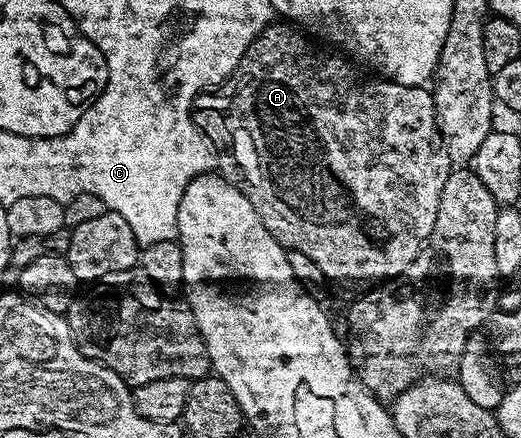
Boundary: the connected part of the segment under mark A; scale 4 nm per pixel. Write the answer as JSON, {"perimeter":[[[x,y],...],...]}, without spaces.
{"perimeter":[[[279,24],[267,26],[252,41],[250,48],[246,48],[238,68],[229,78],[224,79],[211,92],[197,94],[195,105],[199,109],[194,114],[196,125],[216,147],[223,166],[225,162],[224,170],[222,166],[223,177],[229,182],[235,182],[237,188],[250,200],[250,204],[254,204],[254,212],[258,212],[270,236],[274,236],[274,240],[278,240],[285,250],[302,252],[310,256],[310,260],[314,260],[314,264],[322,268],[322,272],[332,284],[372,281],[375,283],[377,280],[397,278],[418,256],[430,232],[434,232],[434,220],[438,220],[438,204],[442,200],[442,188],[446,188],[446,180],[454,169],[452,158],[444,145],[440,123],[437,121],[433,91],[424,86],[407,86],[389,82],[383,76],[373,76],[339,53],[327,54],[326,51],[319,50],[315,46],[317,43],[305,37],[299,29],[288,24],[280,25],[284,26]]]}

